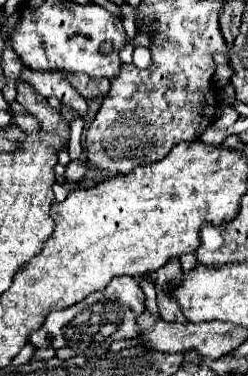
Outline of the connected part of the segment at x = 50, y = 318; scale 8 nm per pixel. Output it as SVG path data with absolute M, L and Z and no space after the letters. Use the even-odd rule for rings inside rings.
M116 276L104 290L92 292L82 302L50 312L38 332L32 332L28 340L36 348L76 348L76 350L88 350L88 348L108 348L114 340L134 338L138 334L136 328L136 316L144 312L144 292L130 276Z

